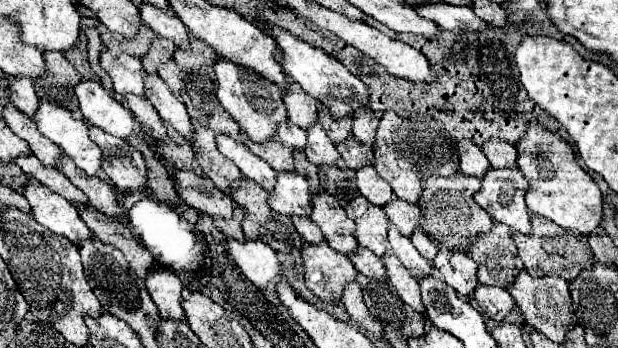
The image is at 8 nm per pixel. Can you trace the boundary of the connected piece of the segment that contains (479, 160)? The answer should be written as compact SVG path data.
M472 139L458 141L458 157L460 157L460 171L474 177L482 177L490 167L488 159L480 151L480 147L474 145Z

